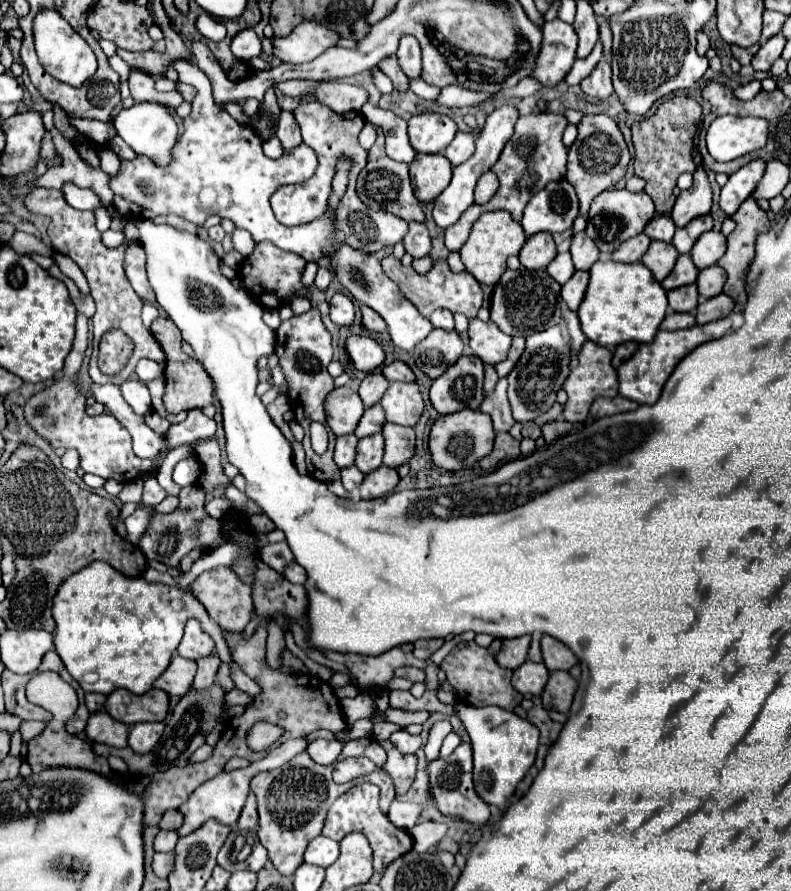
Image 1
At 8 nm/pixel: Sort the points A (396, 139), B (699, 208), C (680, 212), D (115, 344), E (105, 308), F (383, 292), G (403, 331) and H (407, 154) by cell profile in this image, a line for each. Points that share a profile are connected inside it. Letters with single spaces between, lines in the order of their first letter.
A H
B C
D
E
F G

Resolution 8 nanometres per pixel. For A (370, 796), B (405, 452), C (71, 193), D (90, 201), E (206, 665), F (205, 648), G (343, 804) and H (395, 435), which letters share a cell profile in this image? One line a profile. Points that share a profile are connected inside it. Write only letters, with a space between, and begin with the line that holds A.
A G
B H
C D
E
F

